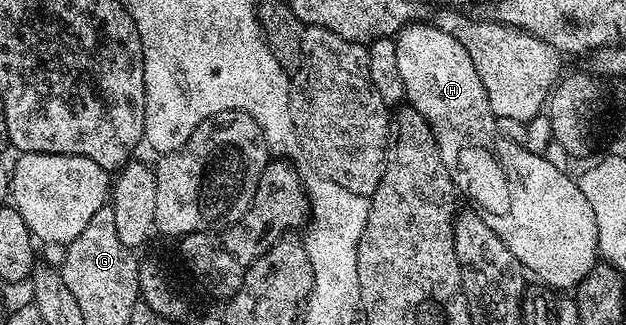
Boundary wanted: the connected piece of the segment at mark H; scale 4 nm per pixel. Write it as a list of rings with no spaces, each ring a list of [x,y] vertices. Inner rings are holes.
[[[413,22],[405,27],[401,33],[397,34],[395,39],[397,50],[398,69],[400,71],[401,79],[404,84],[404,99],[416,108],[421,116],[425,117],[429,124],[435,141],[437,142],[438,152],[441,153],[441,160],[445,163],[445,168],[449,171],[449,176],[456,184],[458,189],[465,190],[466,194],[476,203],[473,203],[483,215],[483,219],[493,232],[497,233],[499,239],[505,244],[507,248],[516,256],[519,263],[524,269],[531,273],[533,272],[544,285],[555,288],[574,289],[579,285],[579,282],[588,275],[588,272],[597,264],[599,258],[599,233],[597,232],[597,221],[595,219],[594,211],[580,190],[578,181],[570,173],[557,168],[552,165],[547,159],[546,155],[533,153],[526,146],[515,144],[515,142],[508,140],[497,130],[497,117],[492,112],[492,106],[489,104],[488,93],[485,92],[485,86],[481,82],[481,78],[477,73],[477,68],[473,65],[473,60],[469,57],[469,52],[466,51],[465,46],[461,44],[456,37],[449,36],[447,32],[434,26],[429,22]]]

